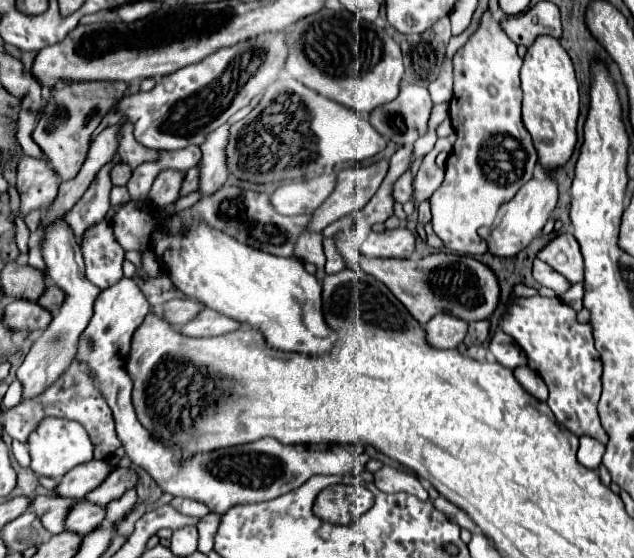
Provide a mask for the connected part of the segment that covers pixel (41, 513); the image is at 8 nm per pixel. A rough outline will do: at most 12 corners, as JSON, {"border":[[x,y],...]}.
{"border":[[35,496],[31,510],[49,534],[65,530],[77,498]]}

